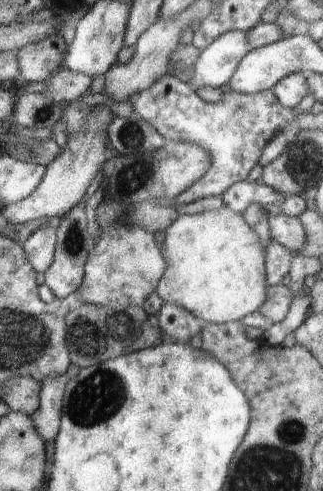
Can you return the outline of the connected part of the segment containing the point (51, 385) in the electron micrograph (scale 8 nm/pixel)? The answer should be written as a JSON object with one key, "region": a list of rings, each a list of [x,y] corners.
{"region":[[[66,374],[44,378],[41,384],[41,403],[32,415],[38,433],[45,441],[54,440],[61,424],[61,405],[67,381]]]}

